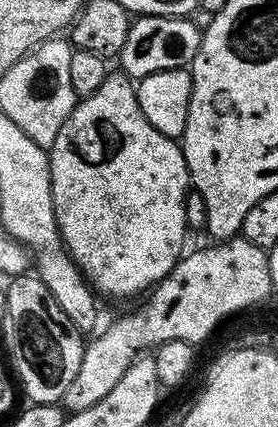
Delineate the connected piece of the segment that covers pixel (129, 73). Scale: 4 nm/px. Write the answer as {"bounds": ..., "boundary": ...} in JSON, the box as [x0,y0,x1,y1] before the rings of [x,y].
{"bounds":[116,16,202,81],"boundary":[[[135,16],[130,22],[128,39],[116,58],[121,72],[131,81],[143,81],[156,71],[172,71],[190,66],[200,51],[202,29],[193,25],[190,17],[143,17]]]}

